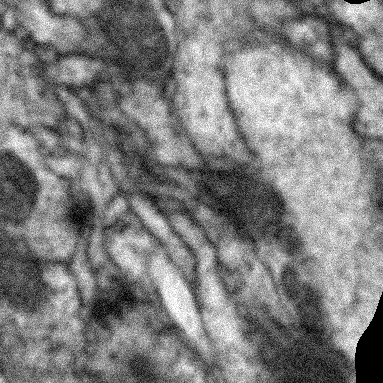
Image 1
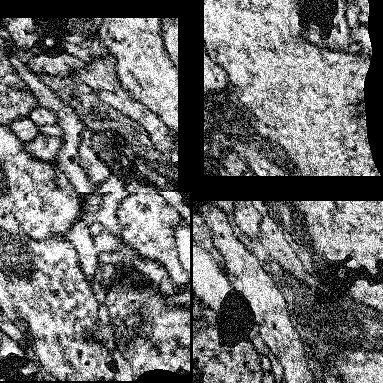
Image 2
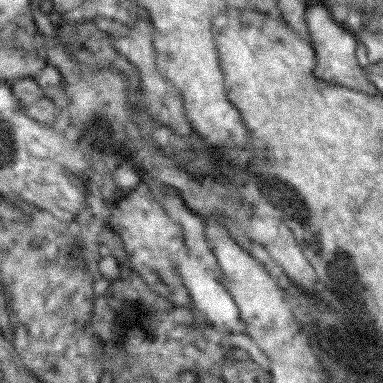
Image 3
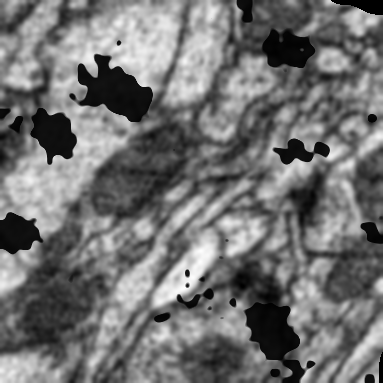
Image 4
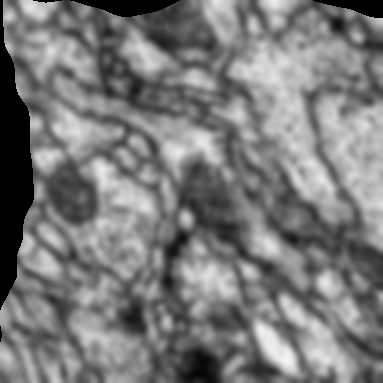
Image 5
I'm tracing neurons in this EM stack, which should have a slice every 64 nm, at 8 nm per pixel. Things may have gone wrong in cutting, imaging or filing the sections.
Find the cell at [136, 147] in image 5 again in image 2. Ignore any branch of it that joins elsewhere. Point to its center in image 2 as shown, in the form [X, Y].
[43, 116]

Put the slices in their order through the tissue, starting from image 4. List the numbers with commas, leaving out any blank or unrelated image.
4, 1, 2, 3, 5

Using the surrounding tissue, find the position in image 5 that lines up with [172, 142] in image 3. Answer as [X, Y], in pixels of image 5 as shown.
[263, 189]

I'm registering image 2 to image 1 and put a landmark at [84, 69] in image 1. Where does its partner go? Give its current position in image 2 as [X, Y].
[52, 63]

